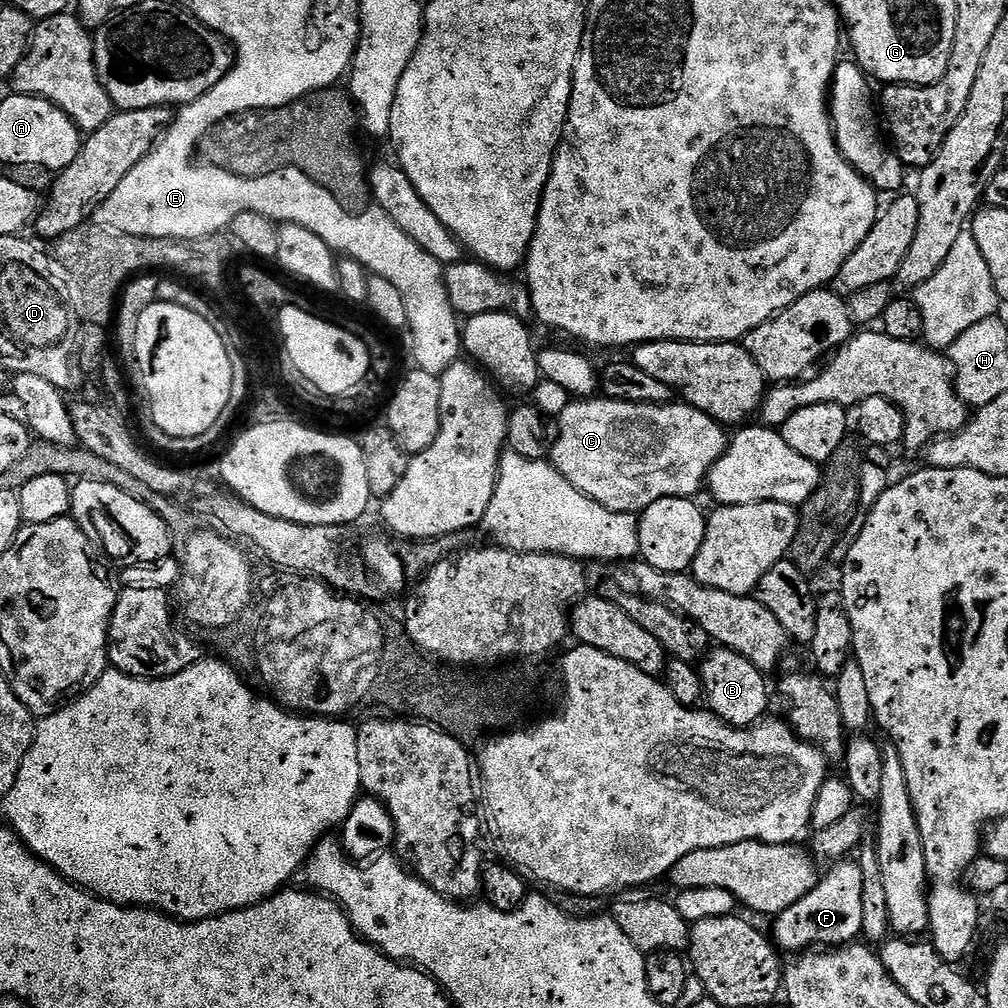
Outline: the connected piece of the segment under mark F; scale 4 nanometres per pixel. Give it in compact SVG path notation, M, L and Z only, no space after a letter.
M845 858L831 865L832 873L821 879L810 894L779 912L771 921L771 939L781 953L803 954L817 946L843 946L862 936L862 870L857 861Z

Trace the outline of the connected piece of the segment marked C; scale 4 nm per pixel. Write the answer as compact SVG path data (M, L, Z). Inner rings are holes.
M576 398L562 410L558 423L560 433L550 457L552 467L564 475L570 486L612 512L639 514L664 496L695 497L695 492L705 487L708 471L722 458L730 443L729 437L724 437L725 429L714 417L683 402L639 404L607 398Z

